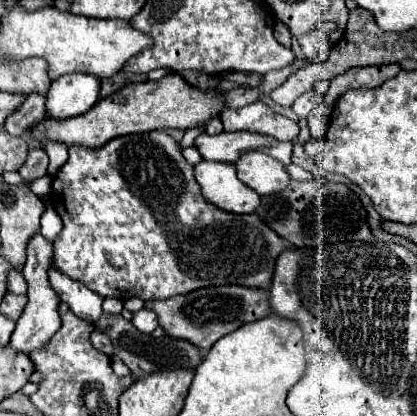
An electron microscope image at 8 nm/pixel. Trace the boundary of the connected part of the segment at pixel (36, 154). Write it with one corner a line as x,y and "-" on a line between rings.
29,149
29,155
25,163
19,167
19,175
25,181
35,181
43,175
47,175
47,153
43,149

